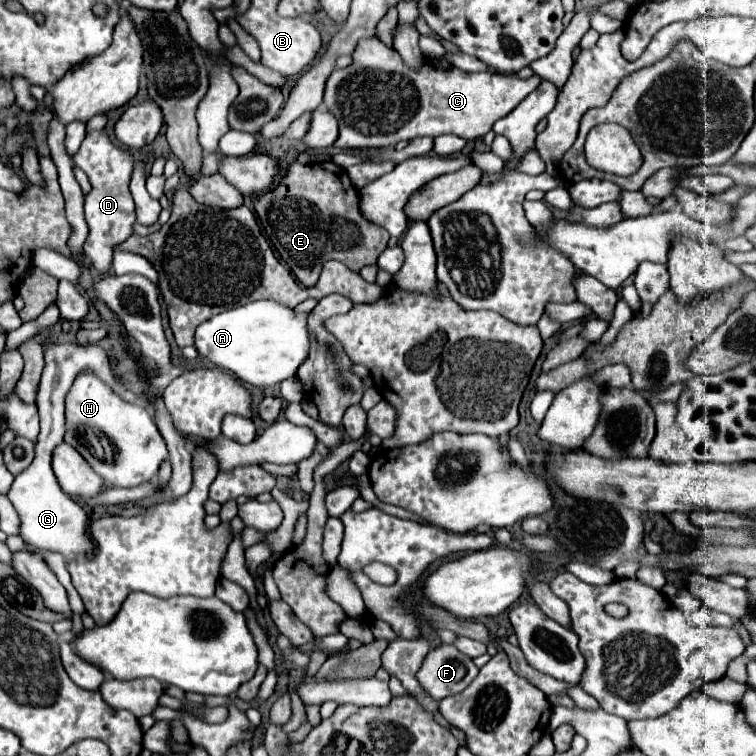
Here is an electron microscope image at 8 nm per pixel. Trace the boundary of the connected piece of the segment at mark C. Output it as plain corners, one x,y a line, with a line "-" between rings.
362,39
352,53
354,63
346,69
332,71
326,81
324,105
330,113
336,115
340,123
340,137
334,143
340,149
366,149
366,147
390,147
404,139
414,137
438,137
444,133
458,135
462,139
478,139
484,137
492,125
506,117
524,97
528,97
540,85
540,77
532,75
528,79
518,79
514,75
496,75
496,73
466,73
460,69
436,69
434,61
428,59
418,71
406,67
396,53
396,49
388,49
378,39

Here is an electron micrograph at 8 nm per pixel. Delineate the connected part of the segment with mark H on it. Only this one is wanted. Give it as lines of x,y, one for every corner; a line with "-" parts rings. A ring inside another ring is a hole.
78,375
72,389
66,393
64,405
64,441
72,445
106,483
134,487
154,479
160,463
168,457
168,449
152,421
152,415
144,407
120,399
96,375

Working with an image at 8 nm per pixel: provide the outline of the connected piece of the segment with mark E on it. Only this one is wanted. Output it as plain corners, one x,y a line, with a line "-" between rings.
290,163
280,183
258,195
254,211
282,261
290,265
300,283
312,287
320,277
320,265
324,261
342,261
358,273
366,265
376,265
380,253
386,249
390,239
388,231
366,221
358,203
358,191
350,183
346,171
336,163

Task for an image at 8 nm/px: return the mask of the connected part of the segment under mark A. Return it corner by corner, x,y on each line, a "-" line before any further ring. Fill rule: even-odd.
254,301
228,309
198,325
196,349
216,367
232,371
240,381
266,389
294,377
296,369
308,359
308,313
296,313
278,301

